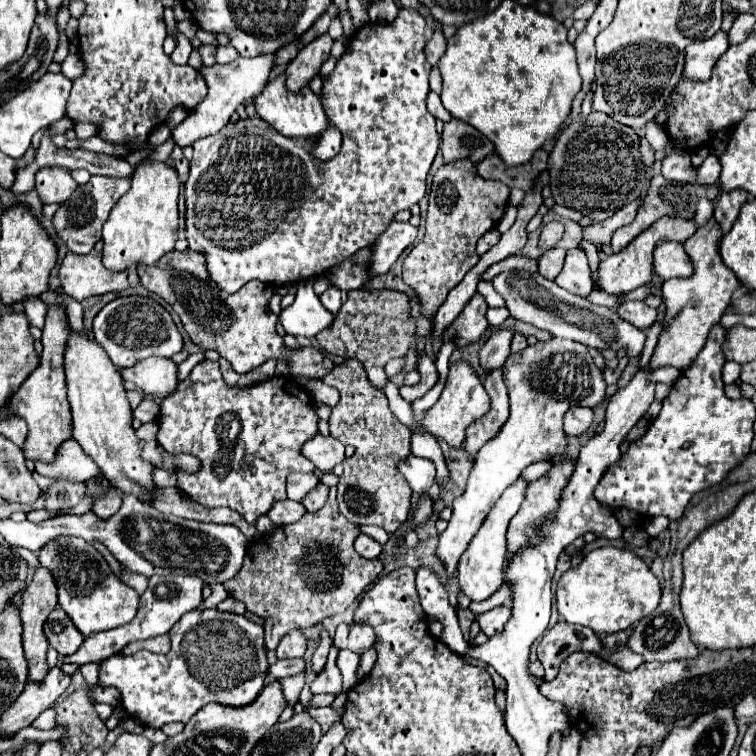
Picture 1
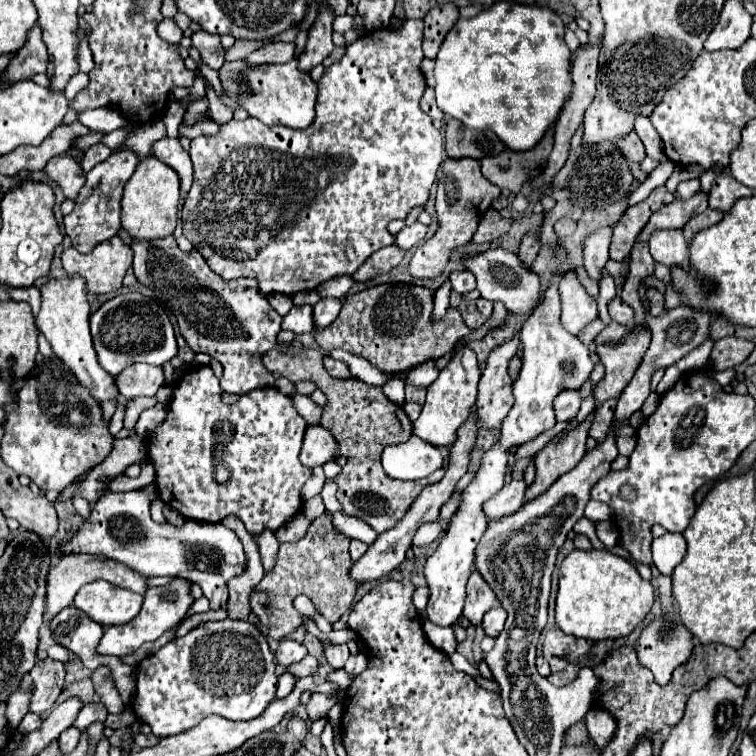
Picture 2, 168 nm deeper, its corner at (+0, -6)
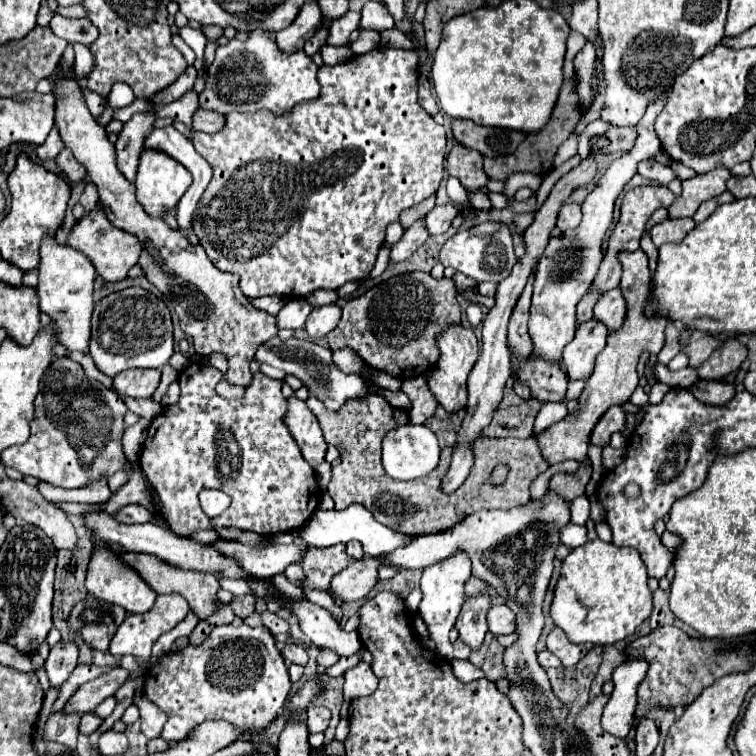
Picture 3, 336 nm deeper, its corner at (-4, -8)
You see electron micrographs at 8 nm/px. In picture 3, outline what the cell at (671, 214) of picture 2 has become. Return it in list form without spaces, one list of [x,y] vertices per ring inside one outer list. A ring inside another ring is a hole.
[[[718,165],[708,173],[694,175],[692,179],[682,181],[682,195],[668,207],[670,217],[692,217],[700,203],[726,191],[726,181],[732,177],[730,169]]]

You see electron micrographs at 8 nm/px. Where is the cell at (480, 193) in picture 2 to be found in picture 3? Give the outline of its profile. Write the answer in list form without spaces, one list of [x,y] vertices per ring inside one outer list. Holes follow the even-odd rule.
[[[456,141],[446,159],[446,169],[448,169],[448,175],[458,177],[466,189],[480,189],[488,181],[482,169],[482,161],[484,157],[478,151],[468,149]]]

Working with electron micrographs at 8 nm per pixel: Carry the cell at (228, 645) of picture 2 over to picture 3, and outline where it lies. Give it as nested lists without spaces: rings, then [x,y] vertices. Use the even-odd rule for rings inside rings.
[[[222,625],[216,627],[208,639],[200,645],[188,645],[184,651],[168,653],[148,669],[144,675],[144,693],[152,703],[166,711],[168,721],[164,725],[162,737],[170,743],[184,741],[200,723],[212,719],[224,719],[242,731],[264,731],[268,725],[282,713],[284,701],[288,699],[292,681],[288,677],[288,667],[282,659],[282,653],[276,647],[274,637],[266,627],[248,627],[248,625]]]

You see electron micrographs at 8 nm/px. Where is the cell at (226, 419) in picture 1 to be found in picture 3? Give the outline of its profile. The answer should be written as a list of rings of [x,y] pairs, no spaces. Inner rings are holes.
[[[192,363],[182,369],[180,401],[164,407],[164,411],[150,423],[150,437],[140,455],[140,469],[148,483],[158,493],[162,503],[160,517],[180,537],[190,537],[200,529],[234,527],[242,531],[254,531],[258,535],[282,533],[300,529],[306,519],[316,511],[320,501],[320,487],[316,483],[314,469],[304,461],[296,441],[292,439],[282,417],[286,411],[286,399],[280,391],[282,381],[270,379],[264,373],[254,373],[252,383],[246,387],[244,397],[238,401],[222,399],[214,387],[220,381],[220,371],[208,363]],[[202,489],[220,489],[232,497],[232,505],[218,517],[208,517],[200,503],[198,493]]]

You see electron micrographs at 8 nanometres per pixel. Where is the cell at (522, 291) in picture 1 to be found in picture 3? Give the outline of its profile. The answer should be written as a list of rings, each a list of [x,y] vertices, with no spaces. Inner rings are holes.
[[[484,221],[476,227],[460,229],[452,237],[448,237],[446,243],[442,245],[440,263],[444,267],[452,267],[452,269],[476,279],[478,283],[482,283],[482,281],[500,283],[512,271],[512,267],[516,263],[512,231],[506,223],[498,223],[498,221]]]

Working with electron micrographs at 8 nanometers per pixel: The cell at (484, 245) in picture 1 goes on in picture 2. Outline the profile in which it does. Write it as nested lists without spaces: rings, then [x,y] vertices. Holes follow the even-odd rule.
[[[490,209],[490,211],[484,215],[484,219],[482,219],[482,223],[480,223],[478,231],[474,233],[472,243],[474,243],[474,245],[490,243],[490,241],[494,241],[494,239],[502,237],[504,233],[508,233],[508,229],[510,229],[510,221],[508,221],[508,219],[504,219],[498,211]]]

